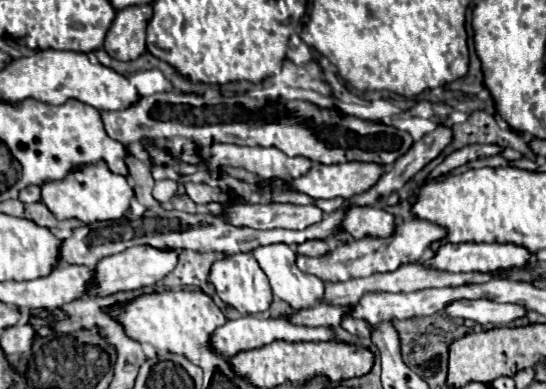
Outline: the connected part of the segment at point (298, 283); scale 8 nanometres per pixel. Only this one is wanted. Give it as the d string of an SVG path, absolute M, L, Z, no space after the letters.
M268 244L268 246L254 248L252 256L256 258L260 268L268 276L272 292L278 298L282 298L284 302L288 302L292 308L300 310L300 308L310 308L310 306L316 306L318 302L322 302L324 282L320 278L312 276L312 274L300 272L300 268L296 266L296 252L294 252L292 246L288 246L288 244Z

